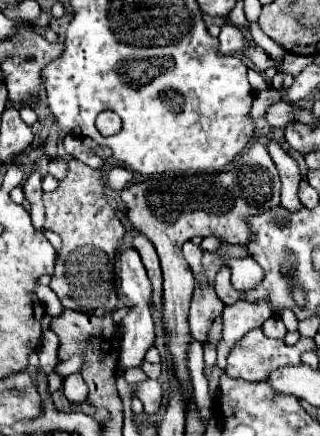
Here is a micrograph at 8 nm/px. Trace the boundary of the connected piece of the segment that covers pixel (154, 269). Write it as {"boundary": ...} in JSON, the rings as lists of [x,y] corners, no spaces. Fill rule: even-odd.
{"boundary":[[[138,234],[134,238],[134,248],[138,250],[146,270],[148,270],[148,276],[152,280],[152,286],[154,286],[154,292],[152,292],[152,300],[162,306],[162,272],[160,272],[160,260],[158,260],[158,254],[156,254],[156,248],[150,244],[150,240],[146,240],[146,236]]]}

